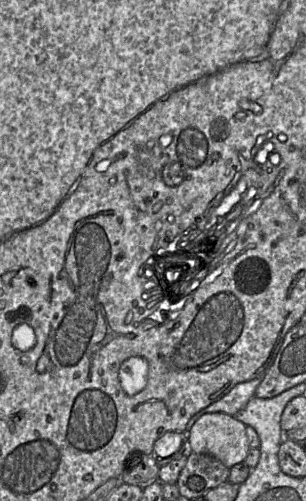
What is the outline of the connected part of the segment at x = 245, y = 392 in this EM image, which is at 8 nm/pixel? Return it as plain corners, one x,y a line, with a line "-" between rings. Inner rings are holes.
256,378
254,380
236,385
221,400
196,413
187,423
185,433
188,434
195,422
205,414
224,413
230,416
236,415
239,411
245,408
247,403
253,397
255,397
255,391
261,381
262,378

